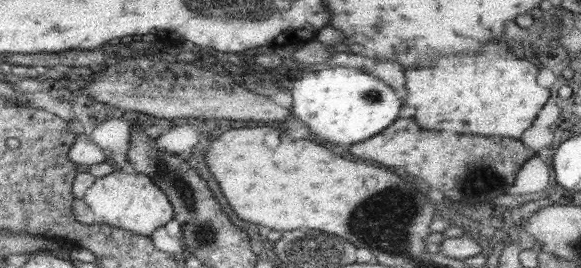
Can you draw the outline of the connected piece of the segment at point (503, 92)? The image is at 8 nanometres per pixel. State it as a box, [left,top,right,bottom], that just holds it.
[404,43,549,140]

